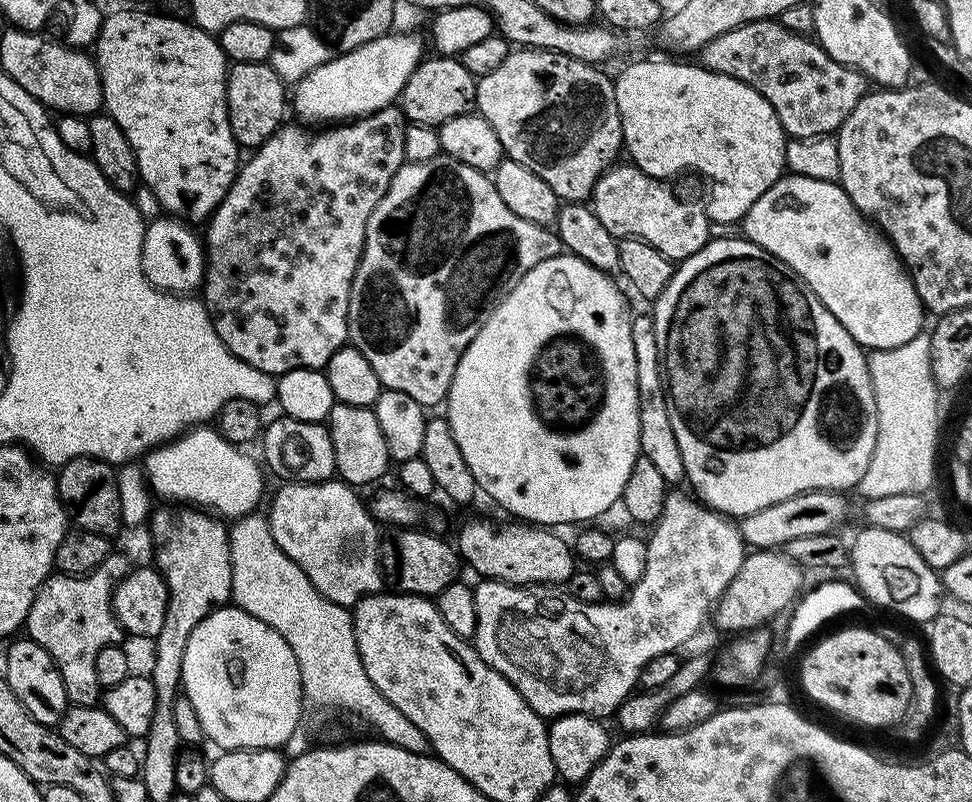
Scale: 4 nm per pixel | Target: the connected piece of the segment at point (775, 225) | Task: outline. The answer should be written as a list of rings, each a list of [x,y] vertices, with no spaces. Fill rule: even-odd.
[[[809,176],[780,177],[744,216],[743,235],[795,272],[865,350],[910,342],[924,325],[926,309],[888,237],[850,202],[839,183]]]

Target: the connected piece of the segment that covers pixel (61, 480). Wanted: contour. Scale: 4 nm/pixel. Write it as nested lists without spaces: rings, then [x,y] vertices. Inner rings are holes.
[[[79,456],[59,465],[56,489],[69,521],[79,531],[115,538],[125,527],[122,512],[122,483],[117,469],[93,456]]]

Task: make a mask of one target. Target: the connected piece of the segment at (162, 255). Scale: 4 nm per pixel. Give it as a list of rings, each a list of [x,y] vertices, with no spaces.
[[[164,218],[168,220],[156,220],[147,225],[144,230],[144,241],[142,242],[142,254],[140,255],[140,268],[146,274],[146,278],[155,288],[162,288],[165,292],[192,294],[204,283],[204,261],[206,259],[206,248],[196,237],[195,227],[189,226],[179,218]]]

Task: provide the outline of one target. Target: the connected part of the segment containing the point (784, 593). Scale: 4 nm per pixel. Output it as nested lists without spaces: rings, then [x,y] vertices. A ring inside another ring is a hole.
[[[752,550],[747,553],[730,586],[722,594],[722,598],[716,603],[715,608],[710,613],[711,623],[716,623],[716,628],[720,632],[732,632],[728,634],[743,634],[753,630],[763,629],[764,624],[768,624],[779,612],[787,613],[789,609],[797,603],[802,589],[805,587],[805,569],[800,568],[791,558],[784,555],[780,550]]]

